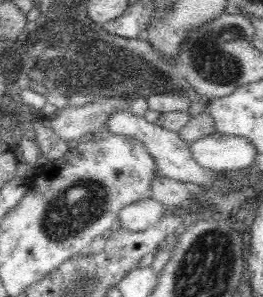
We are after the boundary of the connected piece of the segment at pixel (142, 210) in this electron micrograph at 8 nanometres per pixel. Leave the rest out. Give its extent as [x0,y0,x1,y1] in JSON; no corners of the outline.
[116,197,168,232]

